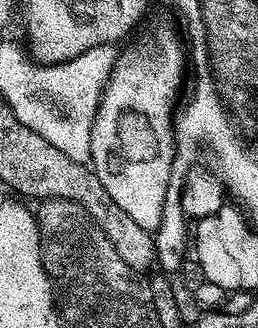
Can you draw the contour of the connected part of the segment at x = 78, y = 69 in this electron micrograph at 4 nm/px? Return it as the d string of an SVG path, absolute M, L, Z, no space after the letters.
M109 43L96 45L96 49L88 49L88 53L80 53L80 57L72 57L63 63L50 63L50 69L54 71L50 71L50 83L44 85L46 89L54 89L54 93L48 91L50 97L54 97L54 103L56 99L62 99L60 103L64 103L60 123L56 125L60 129L58 135L52 135L51 144L56 145L56 149L61 149L63 153L68 153L72 161L90 163L90 130L102 100L102 90L110 79L110 70L113 69L119 54L119 48Z

